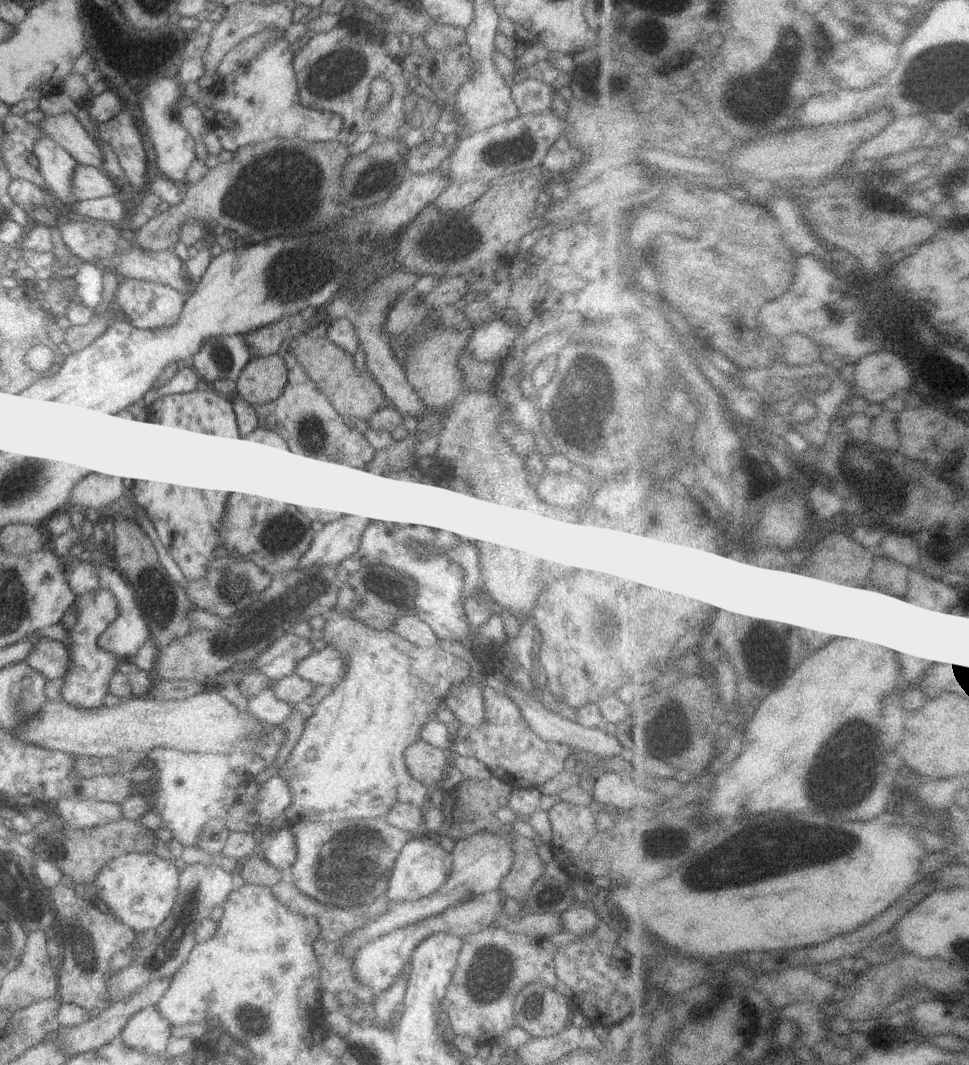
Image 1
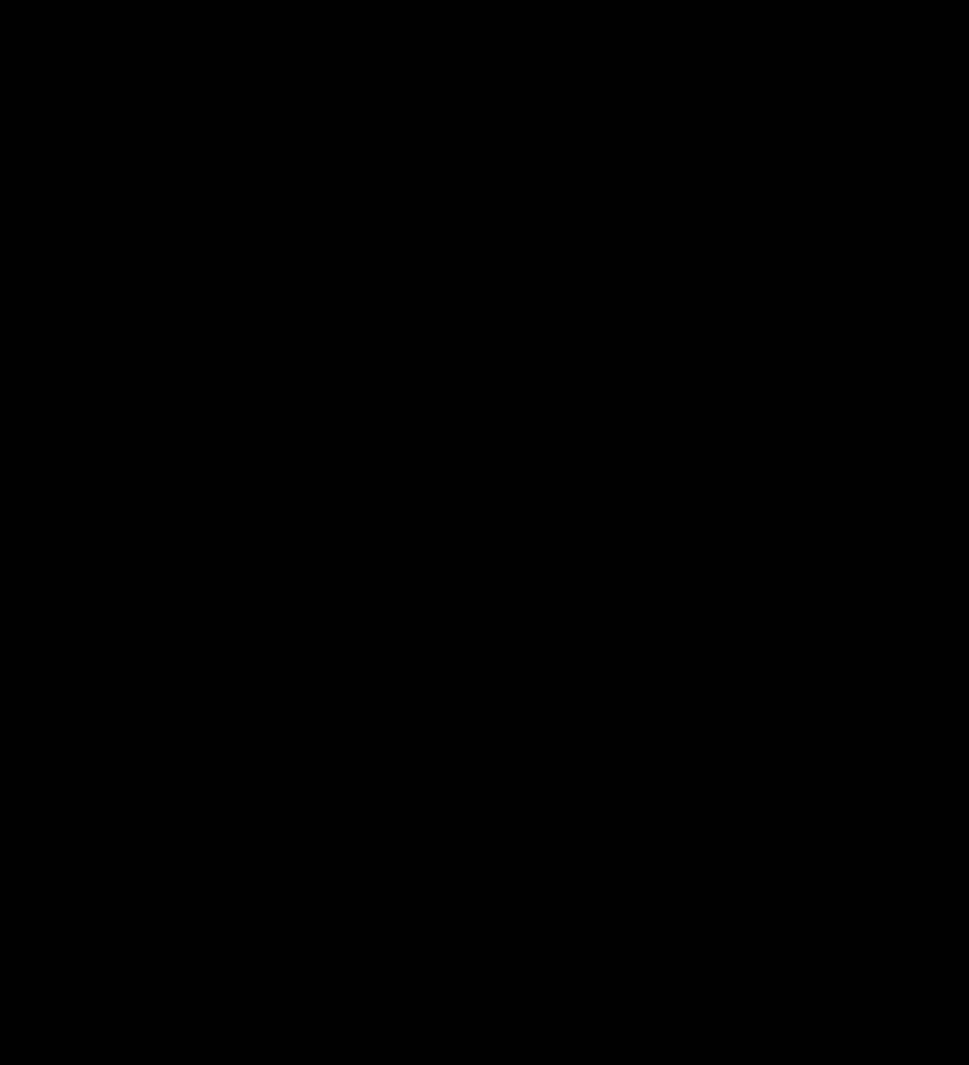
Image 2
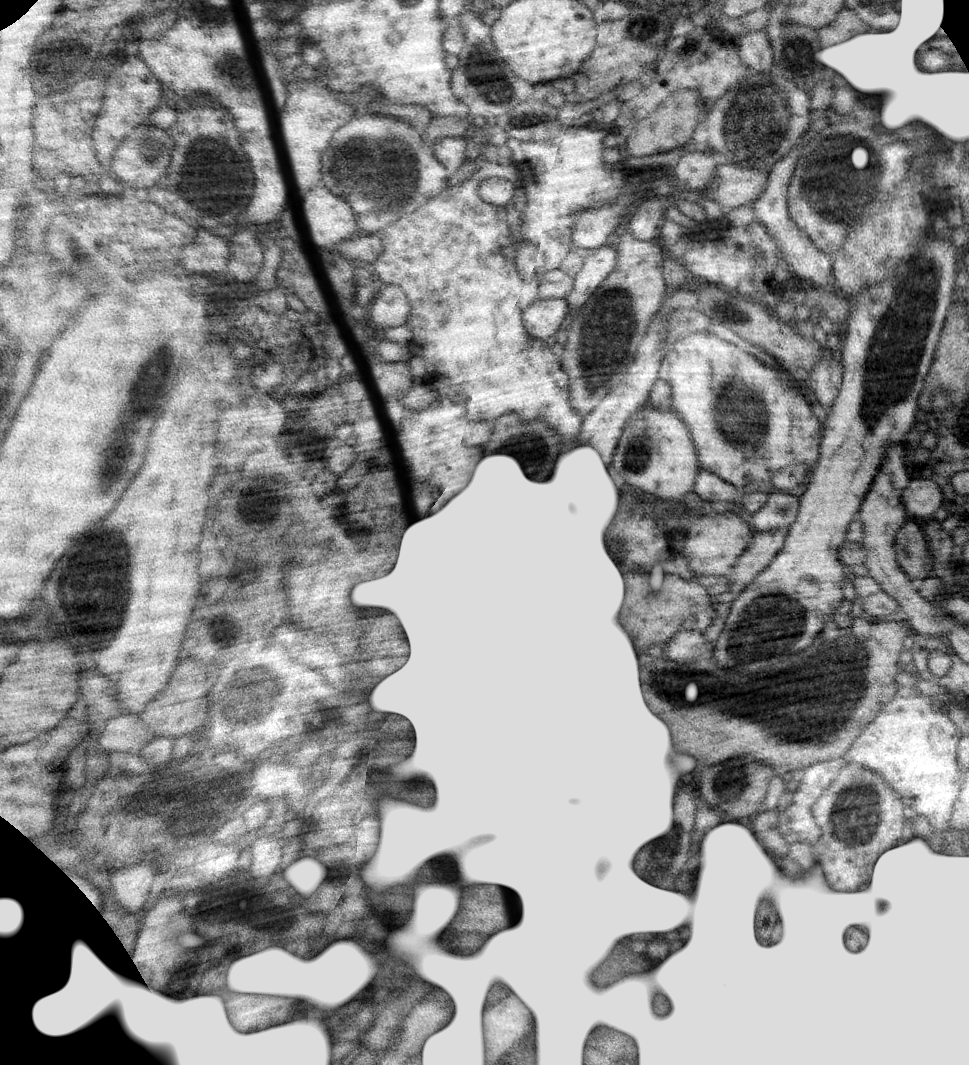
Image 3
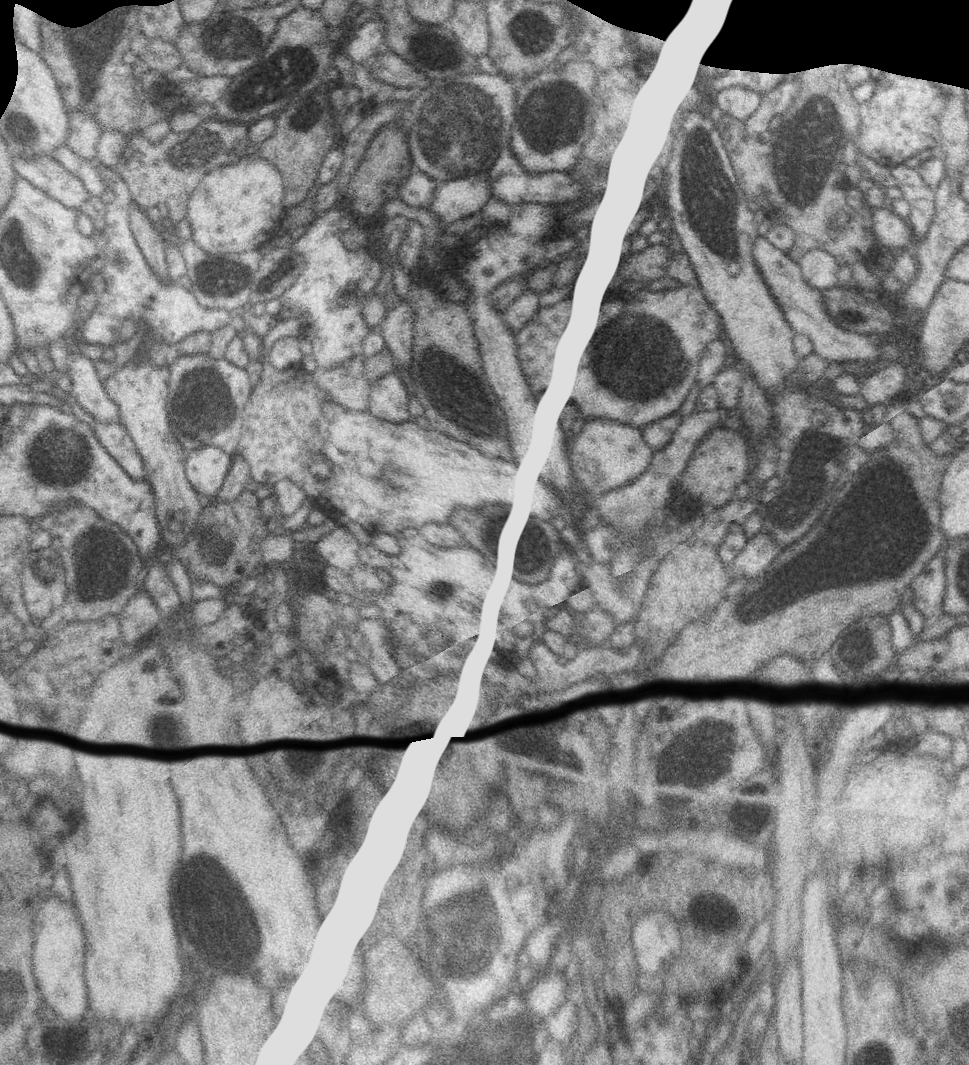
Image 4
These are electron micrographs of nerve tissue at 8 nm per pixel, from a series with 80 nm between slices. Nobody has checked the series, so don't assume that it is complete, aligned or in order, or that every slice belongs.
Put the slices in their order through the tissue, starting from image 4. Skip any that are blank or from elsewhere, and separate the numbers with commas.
4, 3, 1

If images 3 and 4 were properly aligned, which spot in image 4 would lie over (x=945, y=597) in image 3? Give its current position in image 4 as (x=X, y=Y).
(x=926, y=330)

